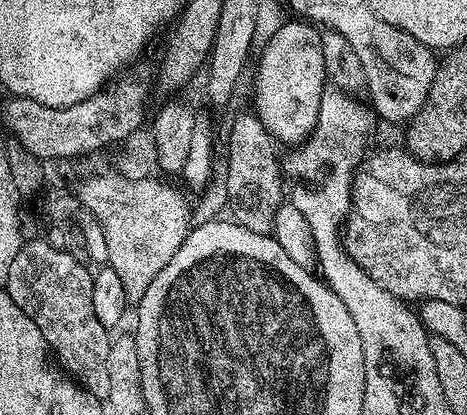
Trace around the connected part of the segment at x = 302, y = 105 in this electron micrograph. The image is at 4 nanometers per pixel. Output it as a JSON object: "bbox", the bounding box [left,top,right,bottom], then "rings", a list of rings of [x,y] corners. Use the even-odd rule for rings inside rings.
{"bbox":[254,21,326,145],"rings":[[[285,21],[278,33],[270,38],[257,69],[254,113],[280,145],[300,145],[310,139],[318,121],[322,93],[326,89],[320,31],[307,22],[296,22],[300,23]]]}

